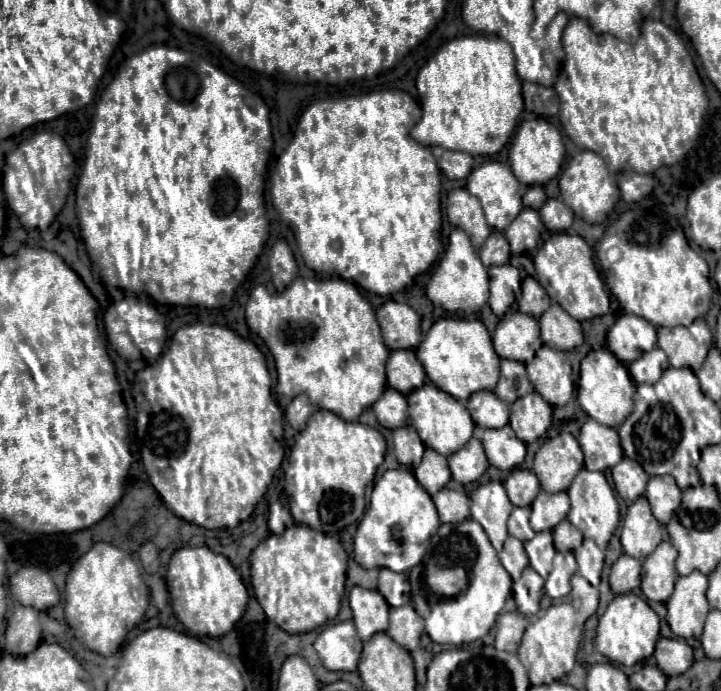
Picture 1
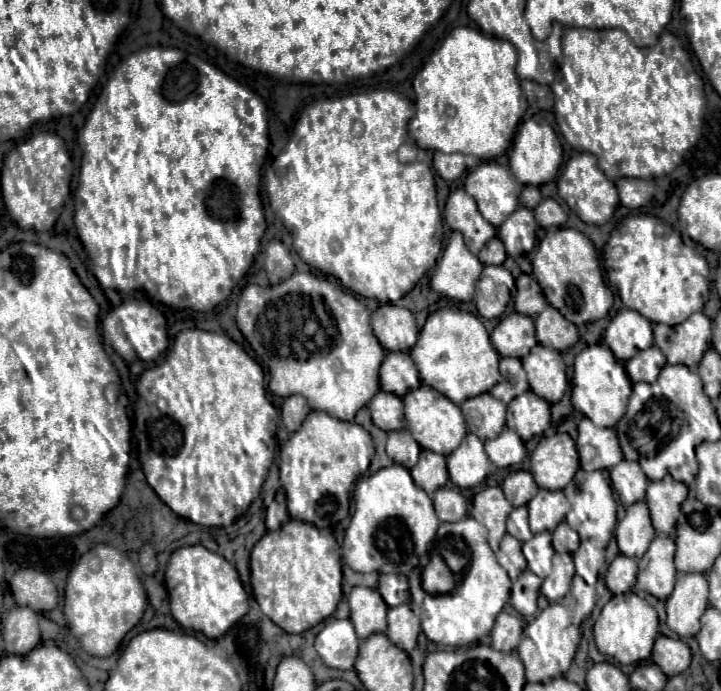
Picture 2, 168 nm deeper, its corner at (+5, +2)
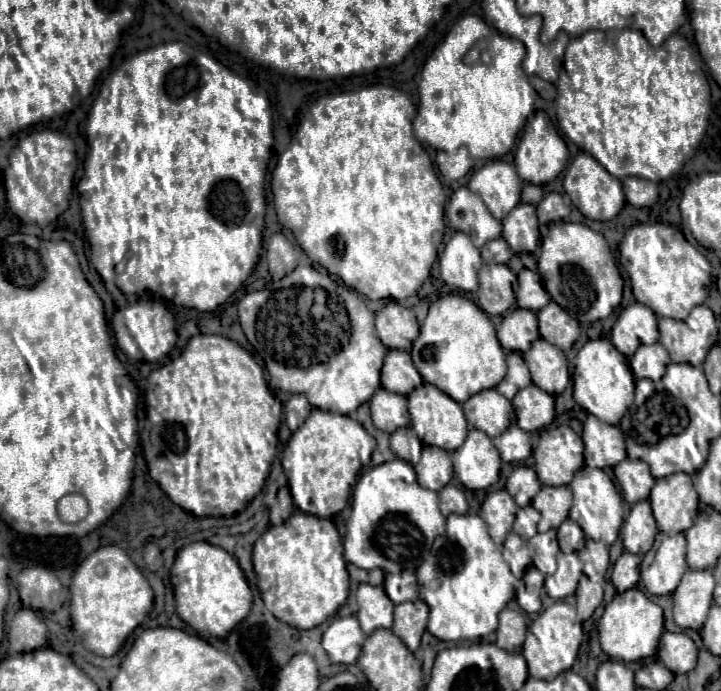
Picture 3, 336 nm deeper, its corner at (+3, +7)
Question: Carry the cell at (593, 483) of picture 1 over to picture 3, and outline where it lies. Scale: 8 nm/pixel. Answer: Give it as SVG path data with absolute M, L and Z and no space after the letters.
M583 466L575 472L575 478L569 488L573 492L573 508L569 512L569 518L581 526L587 538L601 540L611 546L617 540L619 528L623 524L623 498L617 492L610 475L599 468Z

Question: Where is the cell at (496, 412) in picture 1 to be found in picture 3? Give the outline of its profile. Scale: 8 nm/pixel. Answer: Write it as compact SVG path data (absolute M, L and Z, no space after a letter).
M489 388L471 396L463 404L463 412L469 426L483 430L491 438L507 430L513 418L511 402L505 396L501 396L495 388Z

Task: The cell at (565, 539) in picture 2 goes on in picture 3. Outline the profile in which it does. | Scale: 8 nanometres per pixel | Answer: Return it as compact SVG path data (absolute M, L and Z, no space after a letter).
M565 520L559 526L557 538L559 538L559 546L563 552L577 552L585 546L585 534L581 532L577 524L573 524L573 520Z

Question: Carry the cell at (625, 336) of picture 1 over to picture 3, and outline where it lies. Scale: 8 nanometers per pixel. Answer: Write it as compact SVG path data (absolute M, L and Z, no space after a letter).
M643 304L627 306L619 314L611 330L613 346L627 358L631 358L641 344L653 344L657 340L659 340L657 316L651 308L645 308Z

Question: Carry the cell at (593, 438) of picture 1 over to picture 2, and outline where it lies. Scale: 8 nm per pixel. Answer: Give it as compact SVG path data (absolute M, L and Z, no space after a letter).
M587 417L579 423L577 451L581 459L581 469L585 471L611 469L623 459L615 429L597 427Z

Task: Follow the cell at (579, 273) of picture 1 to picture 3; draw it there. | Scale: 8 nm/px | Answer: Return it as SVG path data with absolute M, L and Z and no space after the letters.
M573 222L551 224L549 234L543 238L541 244L537 272L551 298L561 308L577 316L579 322L583 320L593 322L607 318L623 298L623 278L617 270L615 258L605 238L585 224Z

